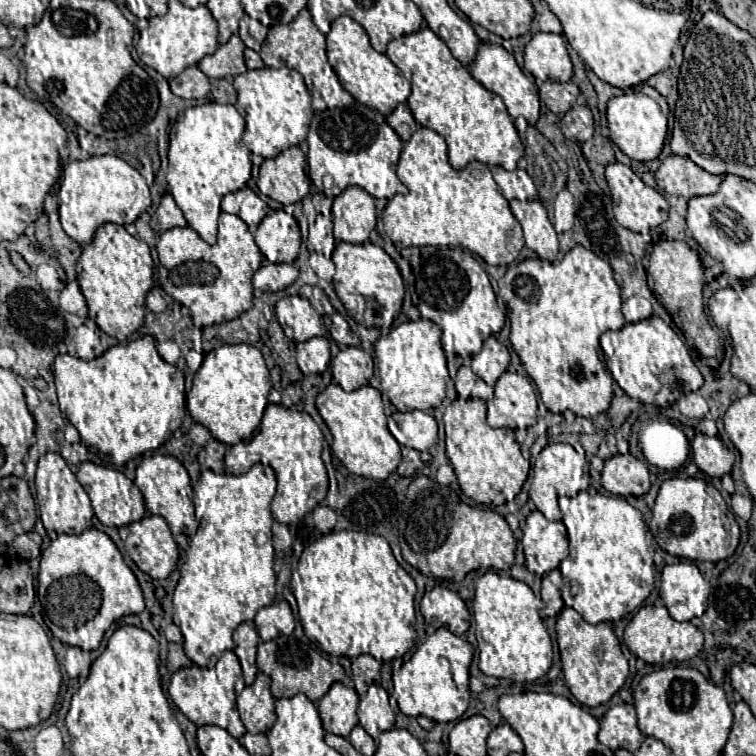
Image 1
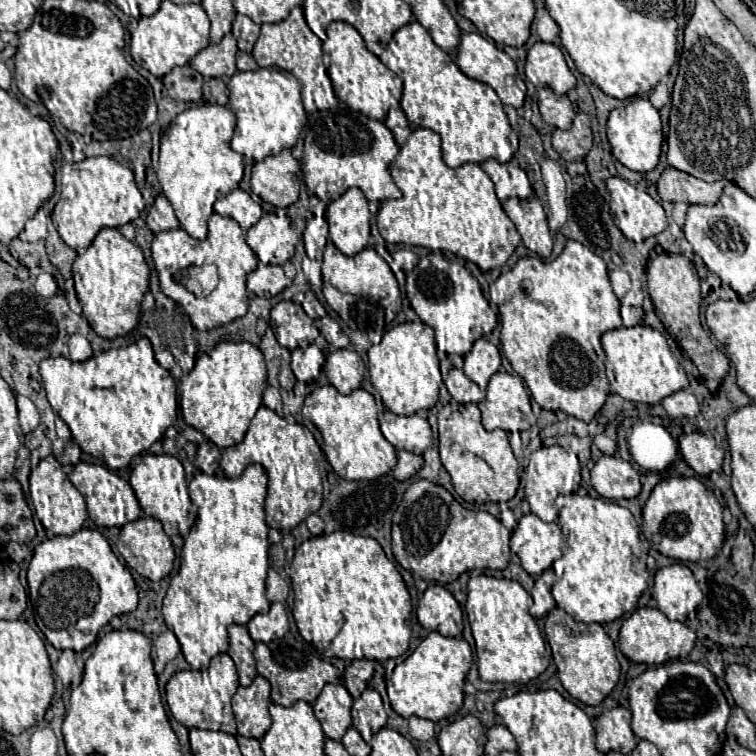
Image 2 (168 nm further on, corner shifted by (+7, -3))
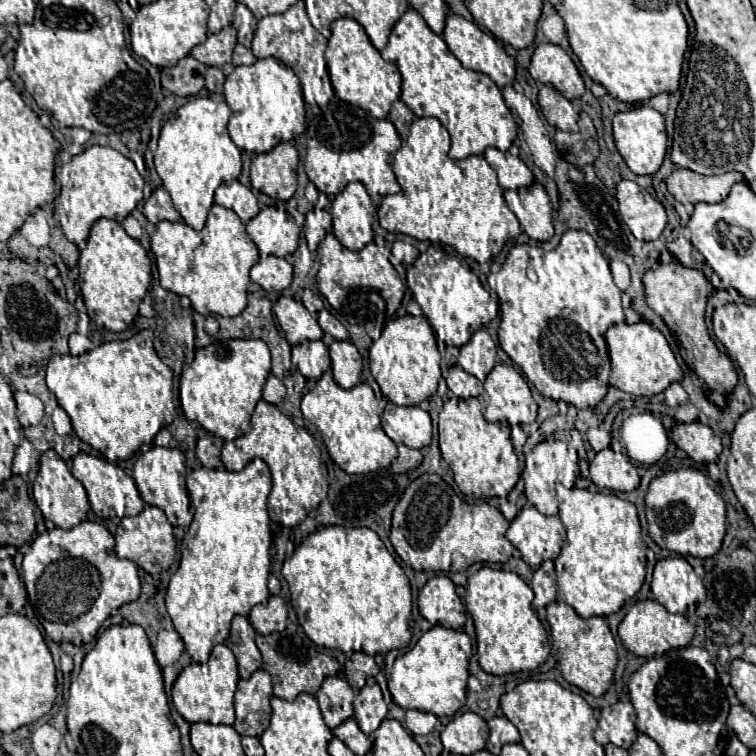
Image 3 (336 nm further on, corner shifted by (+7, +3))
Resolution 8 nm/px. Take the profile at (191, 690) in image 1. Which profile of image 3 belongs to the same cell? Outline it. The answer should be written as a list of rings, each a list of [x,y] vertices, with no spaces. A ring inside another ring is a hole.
[[[199,664],[183,668],[177,676],[171,698],[177,712],[191,724],[233,724],[233,694],[235,686],[199,686]]]

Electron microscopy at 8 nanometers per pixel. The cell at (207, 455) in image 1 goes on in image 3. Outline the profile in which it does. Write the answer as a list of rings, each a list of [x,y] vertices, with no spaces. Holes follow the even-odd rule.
[[[205,434],[197,440],[197,458],[199,462],[205,466],[205,468],[223,468],[223,462],[221,462],[221,448],[223,448],[223,438],[217,438],[213,434]]]

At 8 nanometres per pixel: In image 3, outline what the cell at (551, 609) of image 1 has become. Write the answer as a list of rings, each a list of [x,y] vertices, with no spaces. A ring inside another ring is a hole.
[[[553,560],[543,562],[543,564],[535,570],[533,580],[531,580],[531,588],[533,588],[533,592],[535,592],[533,610],[555,602],[557,590],[555,590],[555,566],[553,566]]]

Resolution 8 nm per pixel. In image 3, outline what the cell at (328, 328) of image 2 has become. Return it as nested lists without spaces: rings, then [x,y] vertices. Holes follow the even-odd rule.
[[[321,310],[319,316],[317,316],[317,320],[319,320],[321,330],[327,332],[327,334],[331,334],[335,340],[349,340],[349,332],[345,330],[345,326],[335,316],[329,314],[329,310]]]

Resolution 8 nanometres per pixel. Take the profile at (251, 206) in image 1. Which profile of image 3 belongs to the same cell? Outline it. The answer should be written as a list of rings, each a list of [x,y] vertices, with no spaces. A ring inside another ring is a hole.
[[[239,180],[233,184],[223,184],[215,190],[215,204],[233,210],[243,224],[247,224],[253,216],[259,214],[259,202],[253,192],[243,186]]]

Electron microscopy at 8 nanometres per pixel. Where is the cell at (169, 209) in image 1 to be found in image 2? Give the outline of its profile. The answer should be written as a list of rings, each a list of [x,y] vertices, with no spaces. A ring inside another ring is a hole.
[[[159,194],[155,198],[155,202],[153,202],[153,206],[149,208],[149,212],[147,212],[147,226],[155,234],[179,226],[179,220],[177,220],[177,216],[173,212],[173,206],[169,204],[169,200],[163,194]]]

